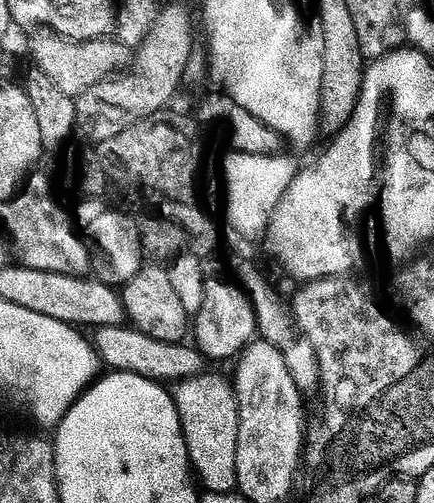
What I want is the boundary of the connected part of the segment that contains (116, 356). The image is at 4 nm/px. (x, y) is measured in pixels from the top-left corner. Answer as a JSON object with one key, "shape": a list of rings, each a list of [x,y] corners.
{"shape":[[[129,325],[121,327],[95,327],[92,331],[92,346],[95,355],[103,364],[106,363],[111,372],[130,371],[145,379],[155,382],[172,381],[171,383],[184,379],[196,378],[205,375],[208,371],[208,361],[199,354],[197,348],[192,345],[181,343],[164,343],[156,341],[134,330]]]}

